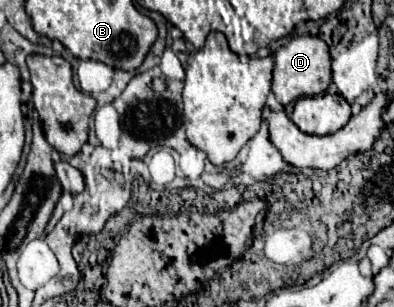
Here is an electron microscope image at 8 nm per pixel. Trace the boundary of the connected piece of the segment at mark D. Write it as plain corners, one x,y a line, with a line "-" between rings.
296,36
274,54
272,92
280,104
290,104
302,96
316,96
326,92
332,82
331,56
328,46
318,36

